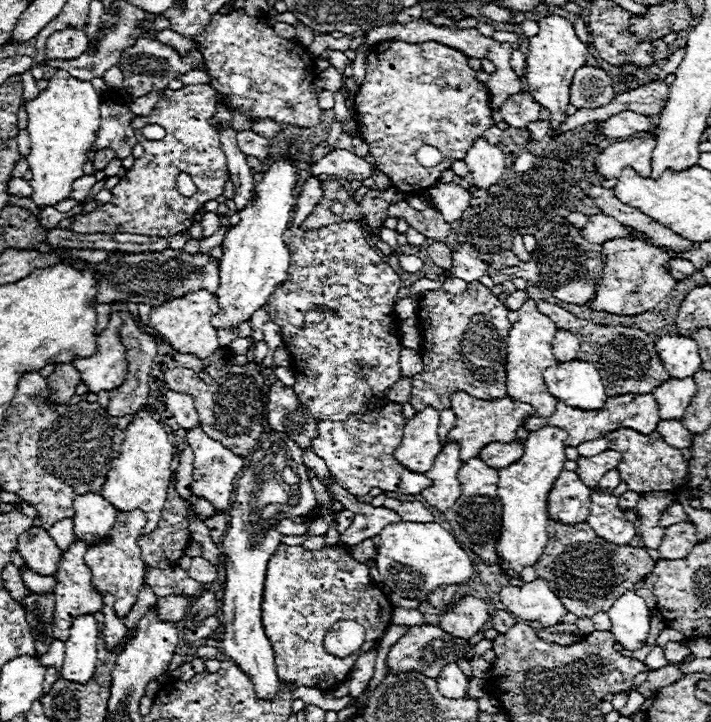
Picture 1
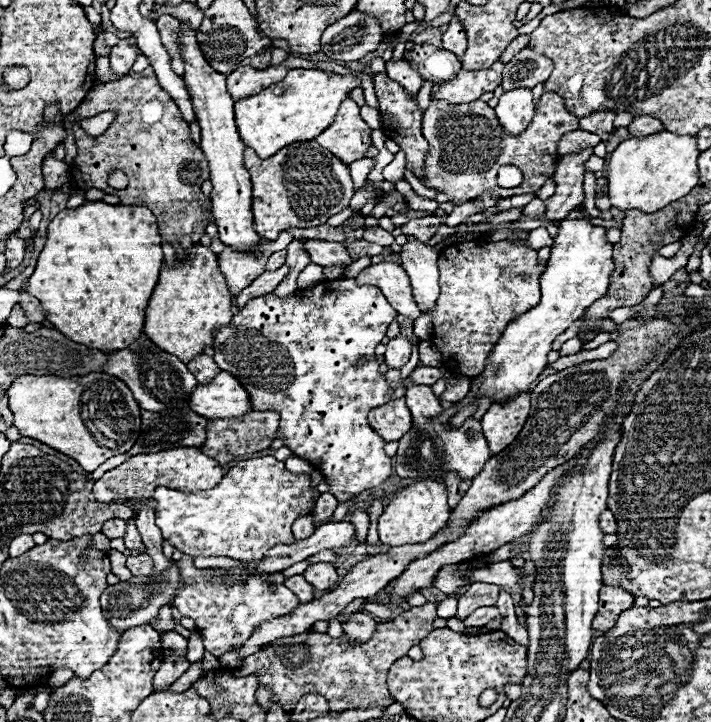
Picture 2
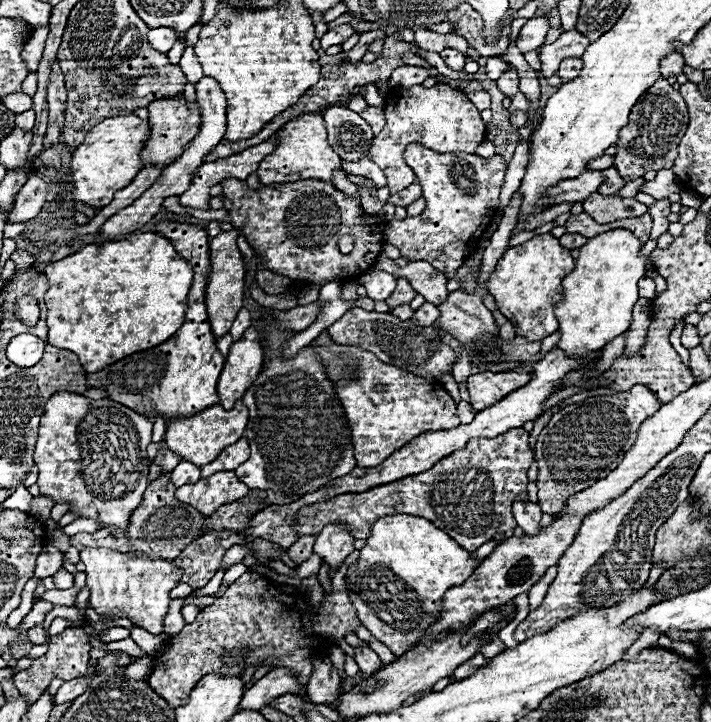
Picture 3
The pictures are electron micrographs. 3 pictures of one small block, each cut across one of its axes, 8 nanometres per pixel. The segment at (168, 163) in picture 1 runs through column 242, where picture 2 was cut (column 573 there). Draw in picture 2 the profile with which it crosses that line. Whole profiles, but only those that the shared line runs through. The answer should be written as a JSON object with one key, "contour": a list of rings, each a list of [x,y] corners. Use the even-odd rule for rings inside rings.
{"contour":[[[548,92],[542,94],[534,120],[520,136],[508,136],[494,110],[482,100],[470,104],[448,104],[446,100],[434,98],[422,116],[422,132],[430,144],[424,158],[422,184],[444,192],[454,206],[464,204],[486,190],[494,190],[500,198],[538,192],[546,180],[554,178],[554,162],[558,160],[556,144],[560,136],[572,130],[578,130],[578,118],[564,108],[560,96]],[[508,164],[522,170],[524,184],[516,188],[500,188],[496,184],[498,168]]]}

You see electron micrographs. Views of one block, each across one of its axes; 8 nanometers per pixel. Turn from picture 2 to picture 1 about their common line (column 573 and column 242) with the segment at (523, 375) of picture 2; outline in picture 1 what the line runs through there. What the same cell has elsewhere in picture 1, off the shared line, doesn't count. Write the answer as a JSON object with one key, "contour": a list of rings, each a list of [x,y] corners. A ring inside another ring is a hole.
{"contour":[[[290,160],[274,162],[268,172],[254,174],[254,188],[256,202],[240,212],[242,220],[230,228],[222,242],[224,256],[220,258],[220,286],[216,290],[220,312],[212,316],[216,330],[238,328],[242,322],[248,322],[258,308],[270,302],[274,290],[284,284],[288,276],[290,258],[282,236],[290,228],[296,204],[296,166],[292,166]]]}

